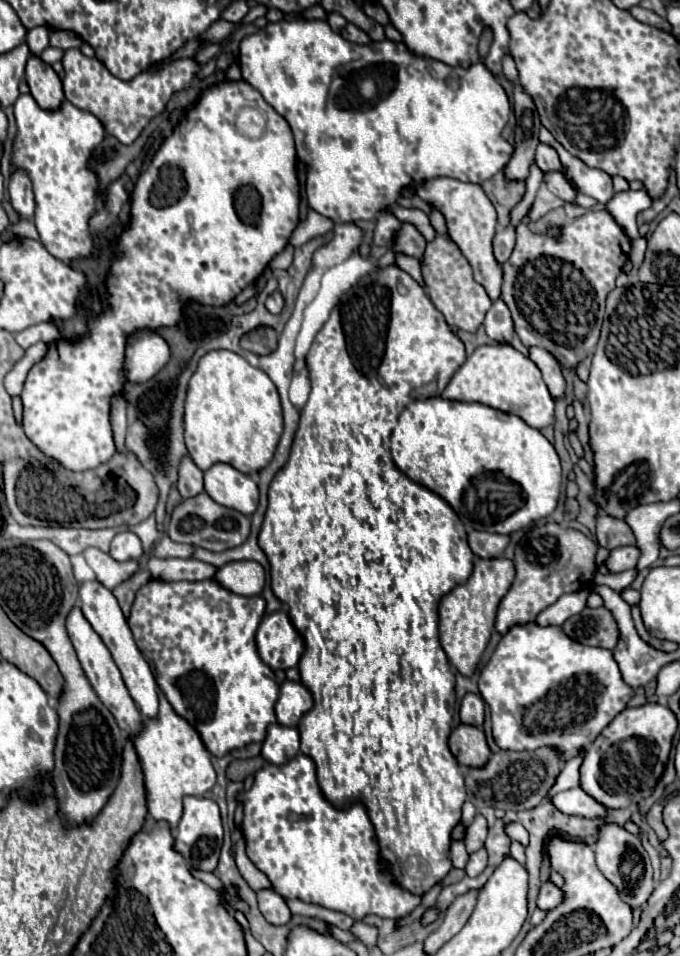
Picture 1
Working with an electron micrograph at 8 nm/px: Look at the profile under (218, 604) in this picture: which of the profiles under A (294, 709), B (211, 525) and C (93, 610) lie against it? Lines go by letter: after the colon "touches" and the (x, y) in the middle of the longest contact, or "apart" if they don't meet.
A: touches (276, 703)
B: apart
C: touches (142, 654)

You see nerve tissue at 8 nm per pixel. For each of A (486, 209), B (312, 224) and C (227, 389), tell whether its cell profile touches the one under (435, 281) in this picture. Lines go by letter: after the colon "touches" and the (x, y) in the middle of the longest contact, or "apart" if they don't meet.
A: touches (460, 251)
B: apart
C: apart

